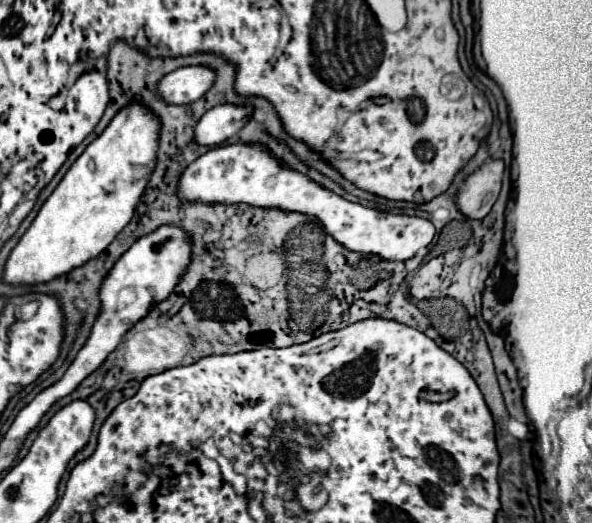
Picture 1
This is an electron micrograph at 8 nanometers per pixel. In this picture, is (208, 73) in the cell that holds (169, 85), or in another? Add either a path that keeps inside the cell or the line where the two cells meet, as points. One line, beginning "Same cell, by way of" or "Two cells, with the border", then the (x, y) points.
Same cell, by way of (188, 85)

